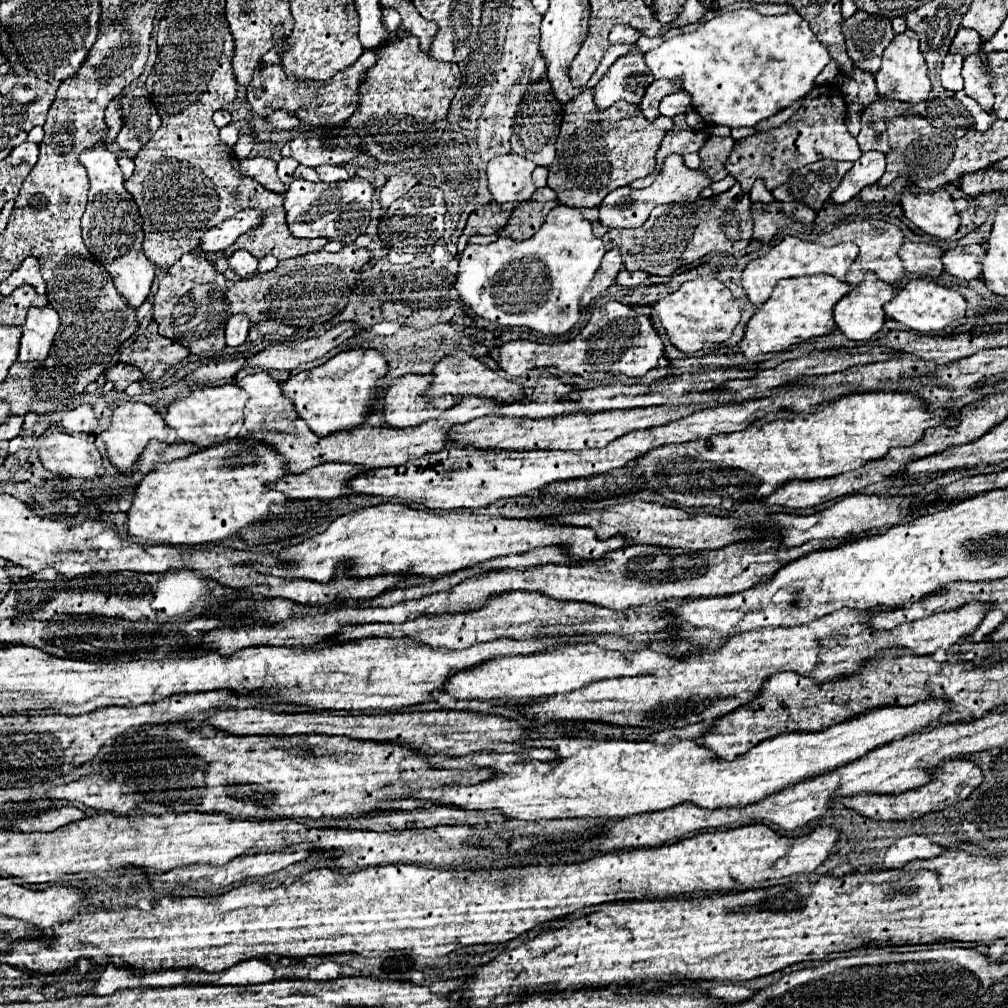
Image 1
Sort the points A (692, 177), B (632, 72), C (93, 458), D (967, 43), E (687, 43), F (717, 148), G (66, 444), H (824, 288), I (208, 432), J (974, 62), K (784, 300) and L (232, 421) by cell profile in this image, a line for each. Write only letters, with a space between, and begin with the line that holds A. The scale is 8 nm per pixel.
A
B
C G
D
E
F
H K
I L
J

